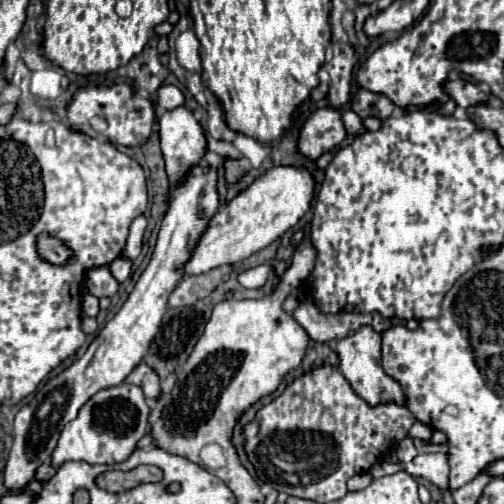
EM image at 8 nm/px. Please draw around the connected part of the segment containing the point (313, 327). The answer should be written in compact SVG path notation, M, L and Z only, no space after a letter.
M302 302L294 310L294 320L308 332L308 336L316 342L334 342L338 338L354 334L360 326L370 324L376 332L388 330L392 322L378 312L360 314L360 312L338 312L338 314L322 314L316 304Z

